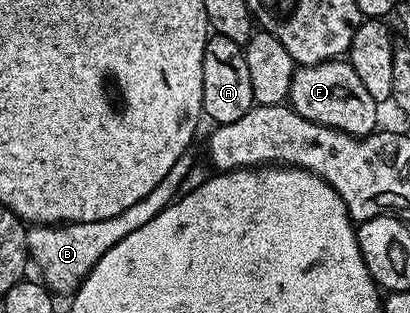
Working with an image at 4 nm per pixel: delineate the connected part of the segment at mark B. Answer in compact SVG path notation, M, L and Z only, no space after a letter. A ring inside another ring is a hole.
M186 153L183 157L179 157L179 161L175 161L171 173L167 173L167 177L163 177L163 181L159 181L159 185L155 185L155 189L151 193L147 193L147 197L135 201L135 205L131 205L131 209L123 209L123 213L119 213L115 217L107 217L103 221L94 223L30 226L25 233L25 245L32 262L34 259L41 266L42 276L40 275L40 278L50 292L56 293L58 296L60 296L59 294L66 295L66 297L72 296L87 277L87 273L97 264L99 257L103 257L103 253L107 253L107 249L111 249L111 245L119 245L119 241L123 241L123 237L127 237L127 233L135 233L135 229L147 225L147 221L154 219L178 198L179 192L182 190L181 182L188 177L192 167L192 154Z

